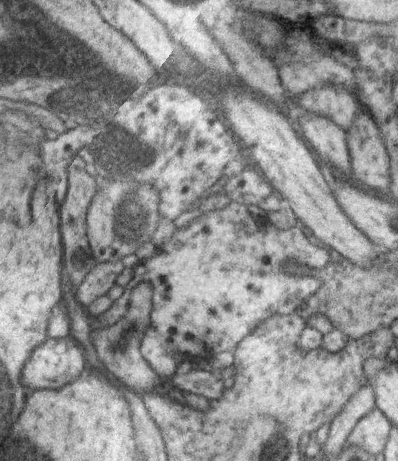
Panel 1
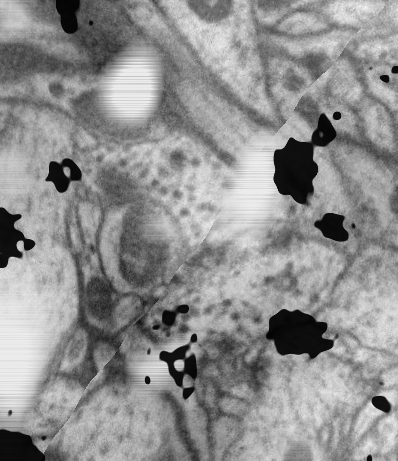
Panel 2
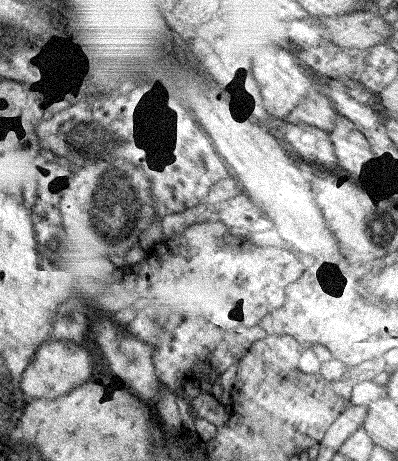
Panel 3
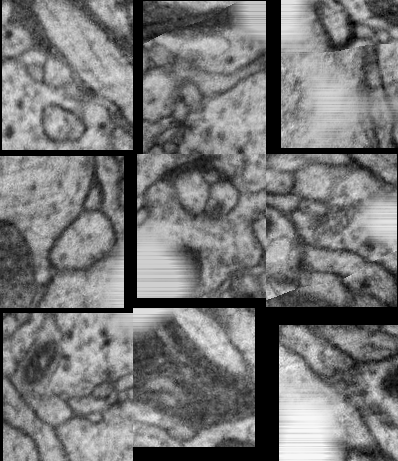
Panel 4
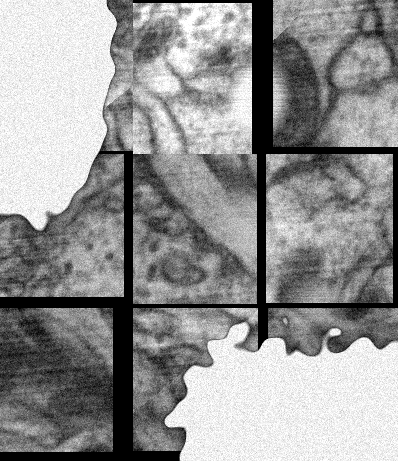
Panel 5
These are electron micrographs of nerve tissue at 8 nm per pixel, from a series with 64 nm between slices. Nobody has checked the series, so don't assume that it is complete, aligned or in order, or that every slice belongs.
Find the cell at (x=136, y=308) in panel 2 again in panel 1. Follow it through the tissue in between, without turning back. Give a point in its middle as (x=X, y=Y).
(x=99, y=283)

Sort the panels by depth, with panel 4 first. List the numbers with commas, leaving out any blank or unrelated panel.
4, 5, 1, 3, 2

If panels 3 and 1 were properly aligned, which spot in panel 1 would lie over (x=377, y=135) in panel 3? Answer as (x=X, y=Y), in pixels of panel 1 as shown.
(x=387, y=130)

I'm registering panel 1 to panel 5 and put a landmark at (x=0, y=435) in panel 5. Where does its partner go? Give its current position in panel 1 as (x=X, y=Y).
(x=1, y=125)

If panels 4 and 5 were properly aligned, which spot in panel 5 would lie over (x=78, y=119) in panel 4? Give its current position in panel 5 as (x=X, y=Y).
(x=197, y=265)

